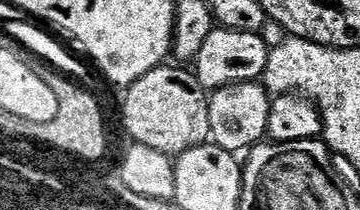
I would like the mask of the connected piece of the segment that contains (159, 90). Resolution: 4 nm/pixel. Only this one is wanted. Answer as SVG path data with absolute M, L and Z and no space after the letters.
M182 66L154 67L145 77L126 88L123 99L123 127L134 142L149 145L157 153L172 157L185 154L189 149L200 147L211 139L209 105L211 100L198 77Z

